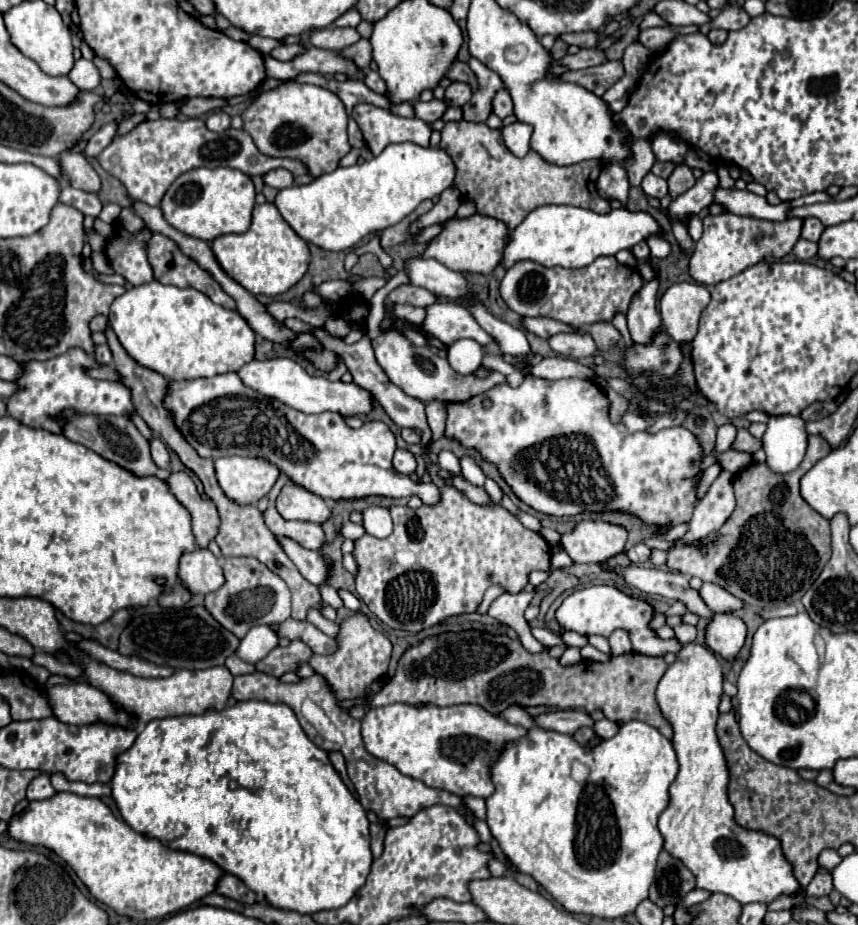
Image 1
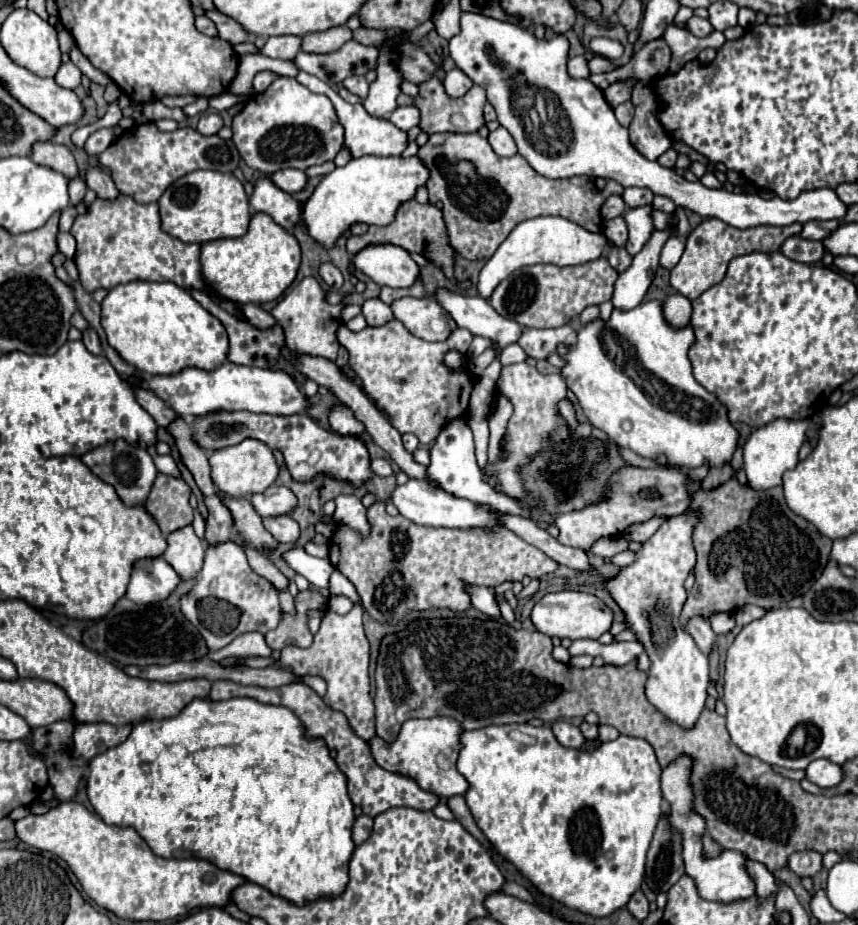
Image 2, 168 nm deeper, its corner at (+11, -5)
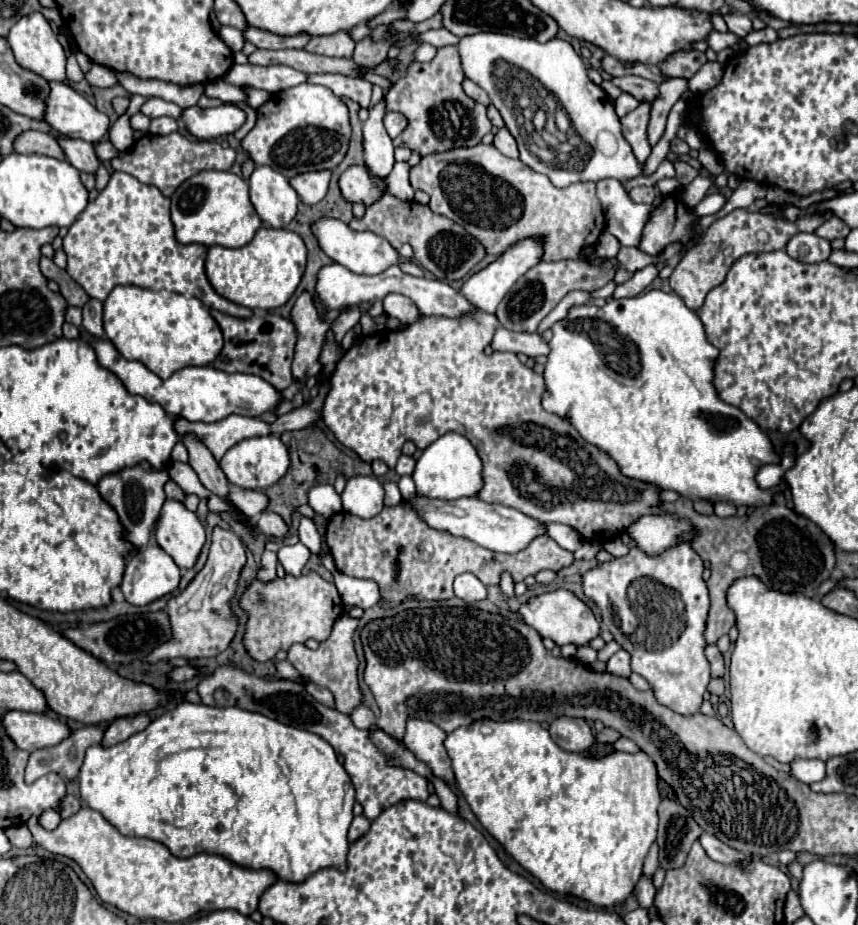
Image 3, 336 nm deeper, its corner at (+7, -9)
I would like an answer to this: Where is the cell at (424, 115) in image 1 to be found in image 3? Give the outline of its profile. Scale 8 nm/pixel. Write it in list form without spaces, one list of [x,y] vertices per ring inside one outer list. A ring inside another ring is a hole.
[[[387,112],[385,118],[383,118],[383,124],[385,124],[387,134],[391,138],[395,138],[405,130],[405,116],[401,116],[399,112]]]

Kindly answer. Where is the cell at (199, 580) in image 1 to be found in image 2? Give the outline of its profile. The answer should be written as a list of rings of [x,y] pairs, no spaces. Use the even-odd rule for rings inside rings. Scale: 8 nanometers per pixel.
[[[181,528],[181,532],[173,532],[167,536],[167,550],[163,558],[173,566],[181,580],[191,580],[201,572],[205,548],[203,542],[195,536],[193,528]]]

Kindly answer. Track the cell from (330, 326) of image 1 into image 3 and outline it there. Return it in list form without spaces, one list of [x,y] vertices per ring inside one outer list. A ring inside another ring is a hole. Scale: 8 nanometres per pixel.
[[[473,308],[461,318],[423,316],[405,330],[385,330],[375,336],[361,336],[336,366],[323,422],[337,440],[361,460],[383,460],[390,469],[394,469],[401,456],[405,440],[411,440],[419,450],[425,450],[439,436],[457,432],[475,446],[483,462],[483,488],[477,492],[479,500],[505,504],[533,518],[537,506],[537,520],[567,524],[587,542],[607,542],[617,534],[623,534],[637,516],[643,516],[645,512],[663,512],[659,508],[657,488],[621,476],[617,464],[581,440],[579,432],[567,420],[543,410],[543,376],[523,366],[513,352],[493,352],[489,356],[483,352],[497,328],[499,320],[495,314]]]

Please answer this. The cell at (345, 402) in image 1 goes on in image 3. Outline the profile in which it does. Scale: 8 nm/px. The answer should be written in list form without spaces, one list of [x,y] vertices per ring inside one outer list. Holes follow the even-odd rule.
[[[81,328],[81,338],[85,338],[89,346],[95,350],[99,364],[111,370],[125,384],[129,392],[139,394],[149,402],[157,402],[171,416],[183,416],[189,422],[217,422],[233,412],[241,416],[261,416],[267,410],[275,410],[275,406],[281,402],[281,394],[271,384],[265,384],[265,380],[261,380],[259,376],[229,374],[215,370],[213,366],[187,366],[171,374],[167,380],[161,380],[157,374],[147,370],[141,362],[125,360],[117,352],[111,340],[95,338],[83,328]]]

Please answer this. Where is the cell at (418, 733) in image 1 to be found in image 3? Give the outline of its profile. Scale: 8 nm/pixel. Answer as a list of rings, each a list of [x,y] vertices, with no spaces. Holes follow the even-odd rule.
[[[409,718],[405,726],[403,742],[421,762],[433,768],[435,776],[439,776],[441,780],[453,780],[451,760],[443,746],[445,736],[447,734],[441,728],[437,728],[433,722]]]

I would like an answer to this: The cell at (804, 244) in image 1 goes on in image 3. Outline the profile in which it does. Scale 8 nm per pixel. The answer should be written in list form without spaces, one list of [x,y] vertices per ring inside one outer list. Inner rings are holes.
[[[799,232],[787,242],[787,254],[801,262],[823,262],[829,258],[829,252],[829,240],[823,240],[817,234]]]

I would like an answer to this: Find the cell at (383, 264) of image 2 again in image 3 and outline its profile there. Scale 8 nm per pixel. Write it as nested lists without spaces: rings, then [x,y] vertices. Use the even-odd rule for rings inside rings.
[[[319,218],[311,224],[311,230],[321,246],[321,250],[335,262],[339,262],[341,266],[349,268],[351,272],[355,274],[365,274],[365,276],[371,276],[371,274],[377,274],[377,272],[383,272],[385,268],[389,268],[389,264],[397,264],[399,262],[399,254],[397,250],[387,242],[387,240],[381,240],[381,236],[373,234],[373,232],[357,232],[357,230],[351,230],[349,224],[337,220],[337,218]]]

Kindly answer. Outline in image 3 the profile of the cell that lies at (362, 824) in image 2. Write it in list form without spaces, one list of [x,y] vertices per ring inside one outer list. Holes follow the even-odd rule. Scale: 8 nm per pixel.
[[[355,816],[353,822],[351,822],[351,828],[349,828],[349,834],[347,834],[349,842],[361,838],[361,836],[369,830],[369,824],[371,824],[371,822],[369,822],[365,816]]]

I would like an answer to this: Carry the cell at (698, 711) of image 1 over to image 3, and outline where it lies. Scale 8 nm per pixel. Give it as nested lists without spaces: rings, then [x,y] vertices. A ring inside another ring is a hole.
[[[681,544],[681,548],[669,548],[669,552],[663,552],[655,558],[637,552],[637,548],[631,548],[627,556],[597,564],[581,576],[583,594],[597,604],[603,626],[613,634],[613,640],[629,652],[631,670],[641,674],[651,684],[661,704],[683,716],[699,712],[703,704],[703,692],[711,680],[709,662],[705,658],[707,642],[703,636],[709,612],[709,590],[701,574],[703,560],[689,544]]]

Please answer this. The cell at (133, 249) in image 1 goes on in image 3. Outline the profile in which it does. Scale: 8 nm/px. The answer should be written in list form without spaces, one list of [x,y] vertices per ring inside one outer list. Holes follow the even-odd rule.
[[[113,172],[109,184],[99,192],[99,196],[89,202],[85,212],[77,218],[77,222],[69,228],[63,238],[63,250],[67,254],[67,274],[83,286],[83,290],[97,300],[105,300],[105,296],[119,284],[133,284],[149,290],[173,290],[187,298],[199,298],[205,306],[225,312],[237,318],[249,318],[253,312],[245,306],[233,304],[219,296],[205,276],[205,254],[207,246],[203,244],[179,244],[175,238],[173,222],[169,218],[169,198],[163,196],[155,186],[141,184],[137,178],[125,172]]]

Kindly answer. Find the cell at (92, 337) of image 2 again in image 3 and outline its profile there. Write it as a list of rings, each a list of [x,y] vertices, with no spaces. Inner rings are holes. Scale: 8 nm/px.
[[[91,298],[85,306],[83,306],[83,330],[87,330],[89,334],[101,338],[105,336],[103,332],[103,302]]]

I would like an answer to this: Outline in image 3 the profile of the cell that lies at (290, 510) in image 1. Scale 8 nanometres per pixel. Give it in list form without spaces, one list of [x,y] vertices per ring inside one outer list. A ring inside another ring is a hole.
[[[233,486],[227,494],[227,502],[233,504],[237,510],[241,510],[245,516],[257,516],[267,508],[267,496],[259,490],[239,490]]]

